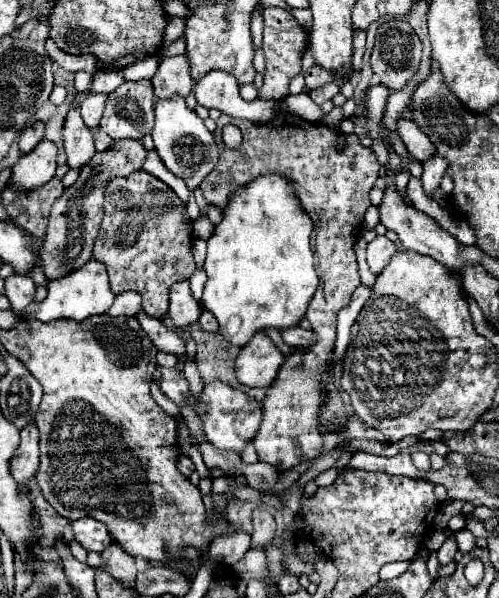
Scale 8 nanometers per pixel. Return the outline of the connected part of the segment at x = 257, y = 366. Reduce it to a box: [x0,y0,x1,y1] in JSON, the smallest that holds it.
[235,329,285,387]

